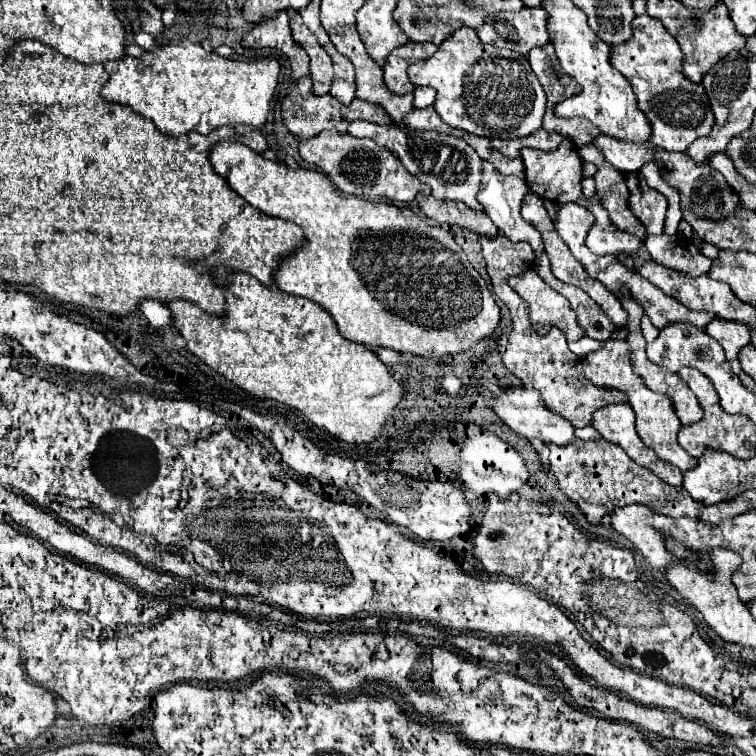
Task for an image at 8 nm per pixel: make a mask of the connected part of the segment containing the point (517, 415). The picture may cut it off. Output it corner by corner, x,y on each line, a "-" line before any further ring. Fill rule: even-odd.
506,387
502,397
494,397
486,401
486,407
492,409
512,431
516,431
524,439
540,439
542,443
554,443
554,445
566,445
574,439
574,427
570,423
564,423
560,415
552,415
552,411
544,411
540,403
540,393
524,387

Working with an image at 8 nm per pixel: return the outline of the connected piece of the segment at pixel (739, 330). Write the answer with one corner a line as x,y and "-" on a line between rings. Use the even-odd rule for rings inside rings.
714,317
708,325
706,325
706,333
714,339
718,339
718,343
724,347
726,359
732,365
732,371
742,377
744,371
740,369
740,361
738,361
738,351
750,343
750,331
742,325
742,323
730,323
724,319

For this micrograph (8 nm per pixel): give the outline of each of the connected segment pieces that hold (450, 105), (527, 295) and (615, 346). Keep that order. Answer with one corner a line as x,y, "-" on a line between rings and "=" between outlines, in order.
458,29
456,33
452,33
452,37
446,39
430,59
416,61
408,67
408,79
414,85
426,85
436,89
434,109
440,119
450,127
468,131
472,135
516,139
542,127
542,115
546,111
546,93
540,87
534,71
530,69
528,59
510,49
482,45
476,35
476,29
=
534,269
510,277
508,285
528,303
530,323
538,335
544,335
550,327
558,327
566,341
582,339
584,333
576,323
576,315
572,315
568,299
548,287
=
608,341
608,343
604,343
602,349
592,351
592,353
586,355
582,359
582,365
584,365
584,375
586,375
586,379
592,385
602,387
602,389
618,389
618,391
622,391
626,395
626,403
636,413
636,431
638,431
638,437
646,443
646,447
650,447
660,459
676,465
682,473
690,471
690,469
694,469
698,465
696,457
690,457
678,445
678,441
676,441
676,433
680,429
680,421
676,419
676,413
672,411
670,399
666,395
650,391
642,383
642,379
632,371
630,355
628,355
628,343
626,341

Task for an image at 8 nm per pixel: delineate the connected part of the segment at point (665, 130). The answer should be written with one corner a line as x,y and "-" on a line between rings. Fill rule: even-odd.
648,13
636,15
632,23
632,37
610,49
610,63
632,83
640,111
646,115
652,127
652,139
646,143
626,143
608,135
598,135
592,143
598,147
606,161
622,173
640,171
640,167
654,159
654,151
684,151
694,139
712,131
714,115
702,85
694,85
680,75
682,51
676,39
662,27
660,21

